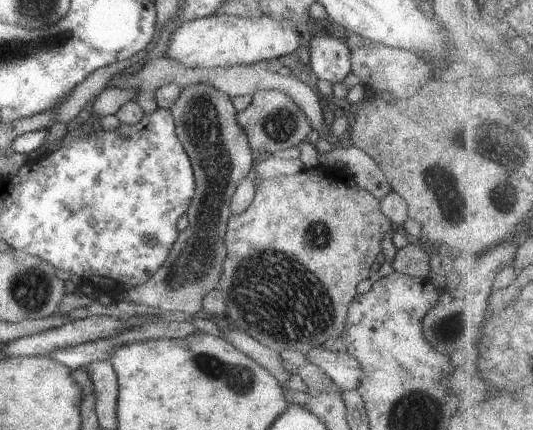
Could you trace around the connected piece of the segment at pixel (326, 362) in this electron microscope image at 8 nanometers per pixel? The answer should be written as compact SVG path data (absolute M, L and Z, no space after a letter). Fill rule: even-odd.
M310 348L305 353L307 362L319 366L331 378L333 384L341 391L352 390L357 387L363 370L359 362L346 353L337 353ZM313 349L313 351L310 351Z

